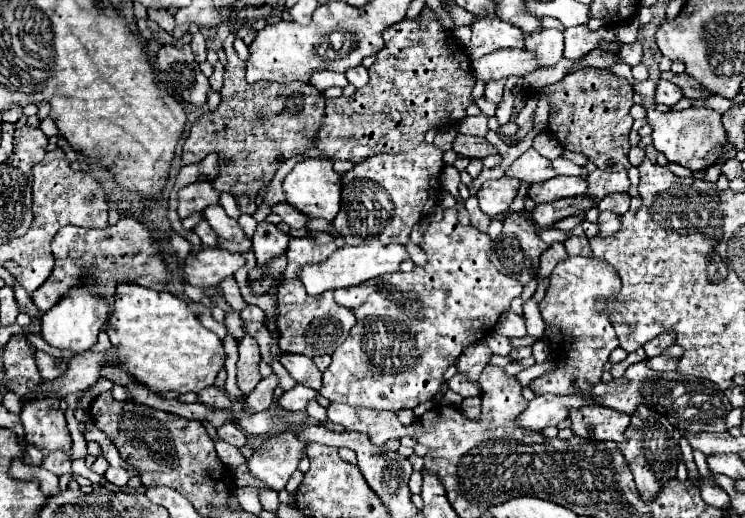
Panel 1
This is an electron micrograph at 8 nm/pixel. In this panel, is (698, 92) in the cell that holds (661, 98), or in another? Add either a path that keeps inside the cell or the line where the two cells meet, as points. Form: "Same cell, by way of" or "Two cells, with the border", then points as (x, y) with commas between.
Two cells, with the border (660, 79), (669, 80), (670, 82), (676, 84), (676, 86), (679, 86), (682, 89), (683, 97)

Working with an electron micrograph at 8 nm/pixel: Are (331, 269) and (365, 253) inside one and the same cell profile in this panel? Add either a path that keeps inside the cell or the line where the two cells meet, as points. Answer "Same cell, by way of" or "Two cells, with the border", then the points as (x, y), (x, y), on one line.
Same cell, by way of (346, 259)

